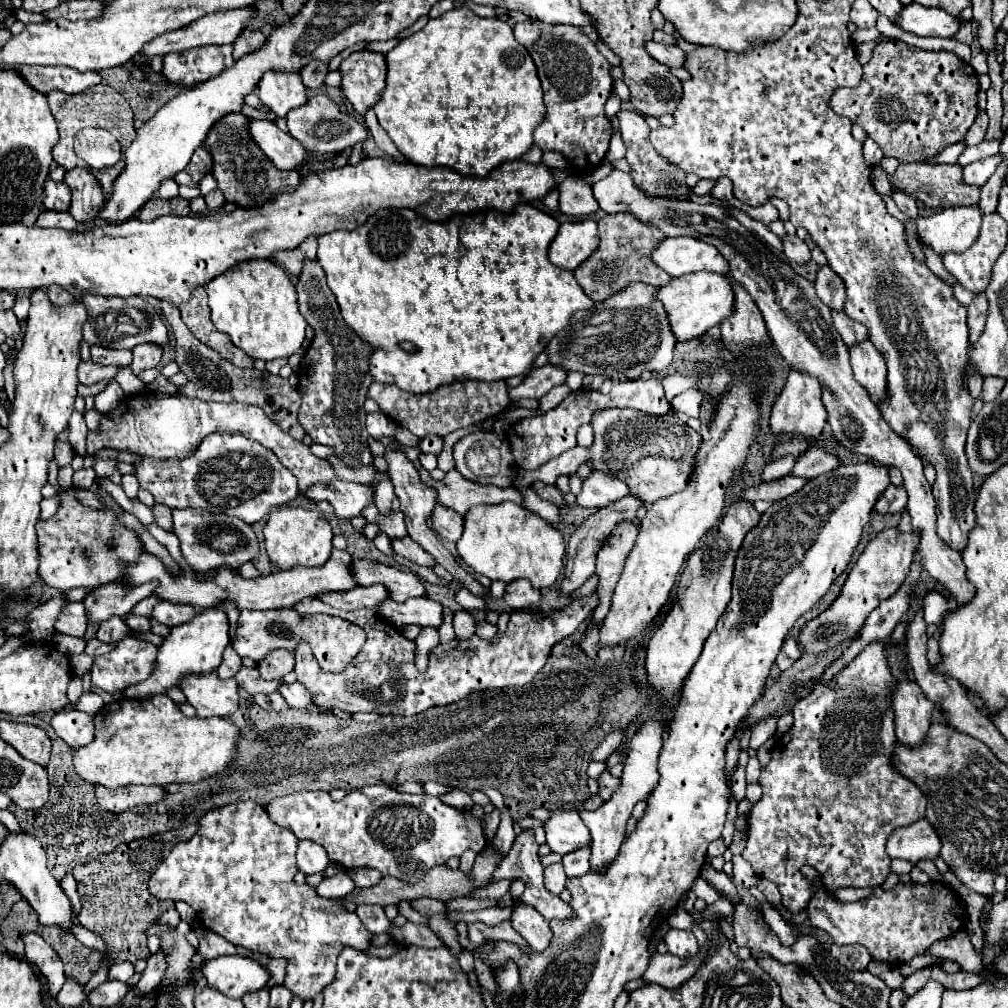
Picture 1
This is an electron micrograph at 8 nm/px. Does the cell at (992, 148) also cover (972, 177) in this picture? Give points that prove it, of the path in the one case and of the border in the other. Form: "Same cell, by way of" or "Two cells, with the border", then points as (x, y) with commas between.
Two cells, with the border (963, 168), (967, 167), (968, 165), (971, 165), (972, 163), (975, 163), (976, 161), (981, 161), (982, 159), (987, 159), (992, 155), (999, 154)

